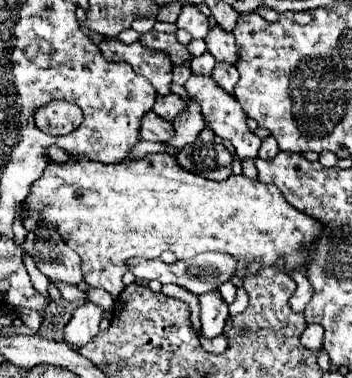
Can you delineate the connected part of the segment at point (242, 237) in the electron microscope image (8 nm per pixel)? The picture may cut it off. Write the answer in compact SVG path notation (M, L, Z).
M152 153L138 161L122 161L116 165L104 165L88 161L86 157L72 157L68 163L50 161L44 169L44 179L38 179L26 205L26 217L30 211L40 211L40 225L60 231L62 239L82 259L82 275L90 287L102 287L112 297L118 297L124 289L122 275L128 271L124 261L128 257L156 259L164 251L172 251L180 261L188 261L198 253L216 251L228 253L246 263L260 259L262 267L278 269L278 259L284 259L284 271L304 271L308 257L324 235L324 225L294 209L278 191L276 185L266 185L244 175L230 175L224 181L210 181L200 175L184 171L174 155Z

